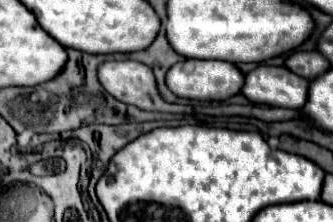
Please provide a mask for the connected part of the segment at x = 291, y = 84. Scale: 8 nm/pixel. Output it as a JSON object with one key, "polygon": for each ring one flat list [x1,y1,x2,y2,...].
{"polygon":[[259,64,257,68,245,72,241,92,255,104,297,110,307,100,307,86,309,80,289,72,283,66]]}

